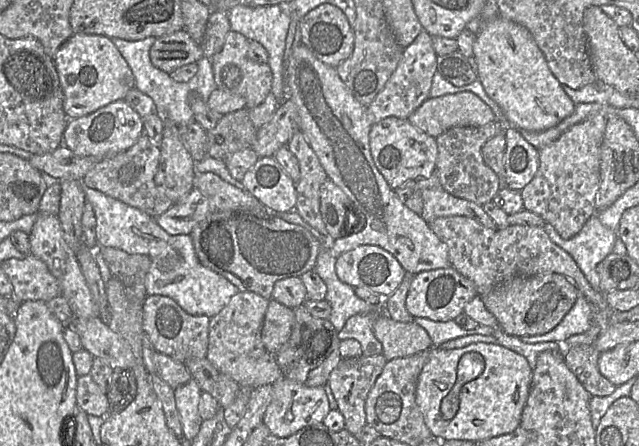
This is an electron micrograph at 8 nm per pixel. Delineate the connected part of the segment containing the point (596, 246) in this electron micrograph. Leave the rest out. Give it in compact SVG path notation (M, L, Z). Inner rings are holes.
M598 213L591 215L582 229L569 239L561 238L550 224L546 223L542 228L553 243L572 256L590 286L599 291L597 265L613 253L617 233L599 221Z

